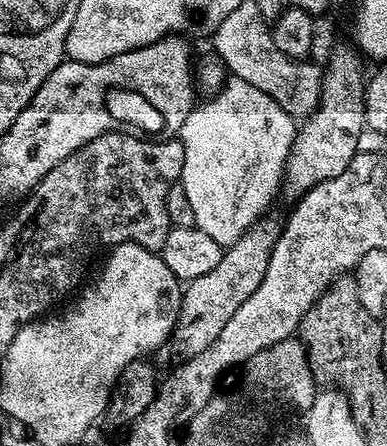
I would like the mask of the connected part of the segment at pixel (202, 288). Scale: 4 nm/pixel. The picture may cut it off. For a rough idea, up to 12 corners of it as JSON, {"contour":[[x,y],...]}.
{"contour":[[258,219],[184,284],[171,347],[203,353],[259,289],[282,224]]}

